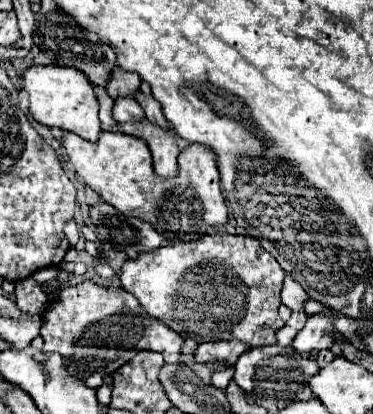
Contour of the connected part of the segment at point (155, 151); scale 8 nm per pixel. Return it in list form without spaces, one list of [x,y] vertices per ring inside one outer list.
[[[149,120],[143,122],[133,122],[133,124],[117,124],[119,132],[131,134],[135,138],[141,138],[147,142],[151,156],[153,156],[153,170],[159,178],[175,178],[179,174],[177,166],[177,156],[179,156],[179,146],[177,146],[177,136],[173,132],[167,132]]]

